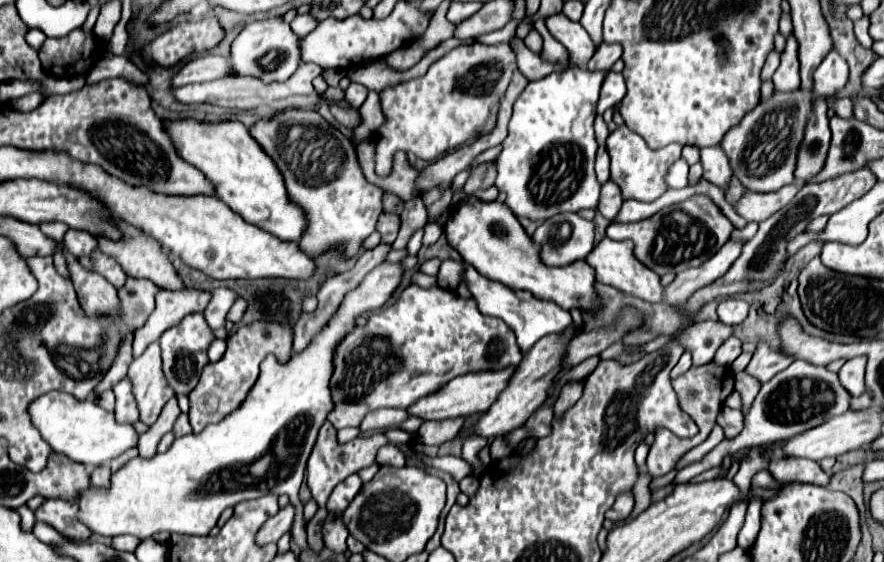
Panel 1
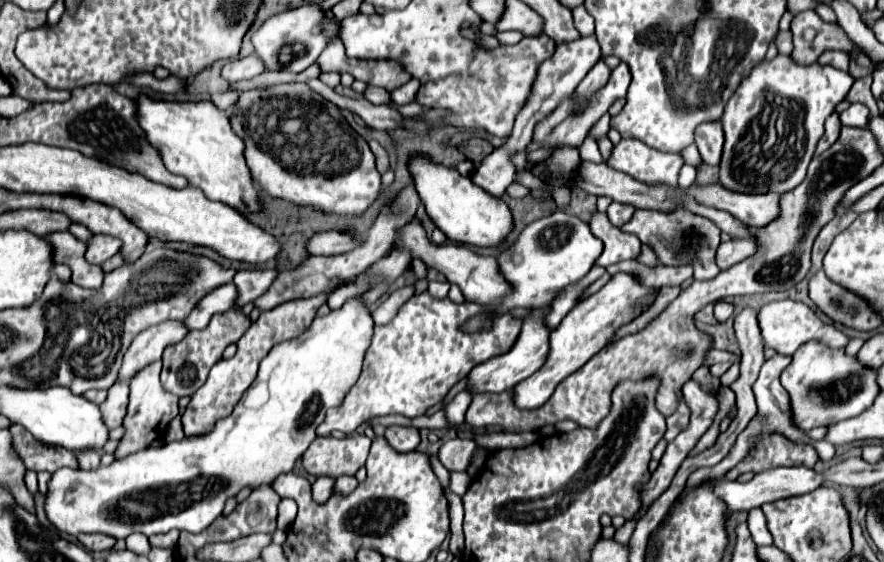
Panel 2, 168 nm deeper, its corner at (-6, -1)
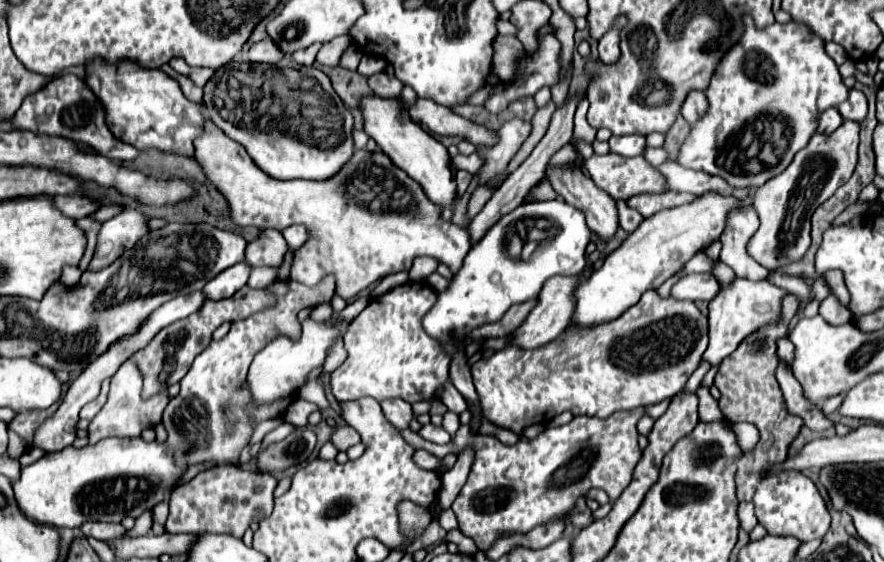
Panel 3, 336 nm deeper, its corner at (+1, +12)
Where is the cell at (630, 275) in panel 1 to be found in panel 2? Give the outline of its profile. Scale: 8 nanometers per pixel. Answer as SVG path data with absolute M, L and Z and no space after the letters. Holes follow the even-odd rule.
M596 213L590 221L592 233L604 243L604 251L600 259L596 261L598 267L606 267L624 259L638 259L641 249L641 241L636 235L622 233L618 227L614 227L604 213Z

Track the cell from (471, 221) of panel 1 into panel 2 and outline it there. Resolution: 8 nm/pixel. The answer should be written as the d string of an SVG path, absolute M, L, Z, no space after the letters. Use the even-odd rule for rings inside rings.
M412 159L410 171L426 213L450 241L476 247L502 247L506 243L514 229L514 219L502 199L474 185L470 177L462 177L456 169L434 165L428 159Z

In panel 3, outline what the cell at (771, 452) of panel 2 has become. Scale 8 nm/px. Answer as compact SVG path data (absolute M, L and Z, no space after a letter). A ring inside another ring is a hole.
M787 294L783 300L783 322L779 326L763 326L763 330L755 330L755 334L749 334L737 350L727 356L715 374L715 386L719 388L719 408L727 420L745 420L759 428L761 440L751 450L745 452L739 464L737 472L737 496L743 502L751 502L757 484L763 480L763 470L767 466L775 466L775 462L783 462L787 458L787 448L793 442L793 438L799 434L803 420L795 414L789 414L783 392L779 390L779 382L775 378L775 370L779 366L777 358L777 340L787 336L787 328L791 318L795 316L799 306L799 298L795 294Z

